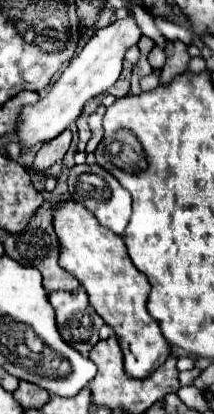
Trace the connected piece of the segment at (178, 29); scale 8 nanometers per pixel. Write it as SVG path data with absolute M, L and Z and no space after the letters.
M157 18L154 20L156 20L156 26L159 28L159 31L165 36L165 38L167 38L167 40L178 40L186 45L192 43L194 31L190 25L186 24L186 26L180 26Z

